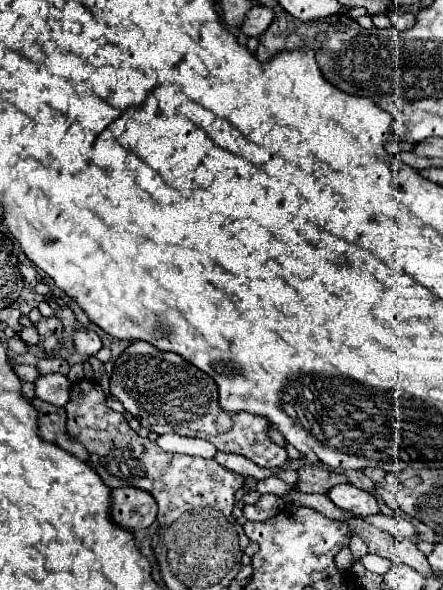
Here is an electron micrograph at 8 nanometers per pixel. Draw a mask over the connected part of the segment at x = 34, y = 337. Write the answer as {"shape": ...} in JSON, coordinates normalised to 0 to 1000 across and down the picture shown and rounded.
{"shape":[[[50,534],[50,561],[45,561],[45,571],[63,581],[63,585],[81,585],[90,575],[86,575],[86,561],[77,561],[77,547],[59,537],[59,534]]]}

